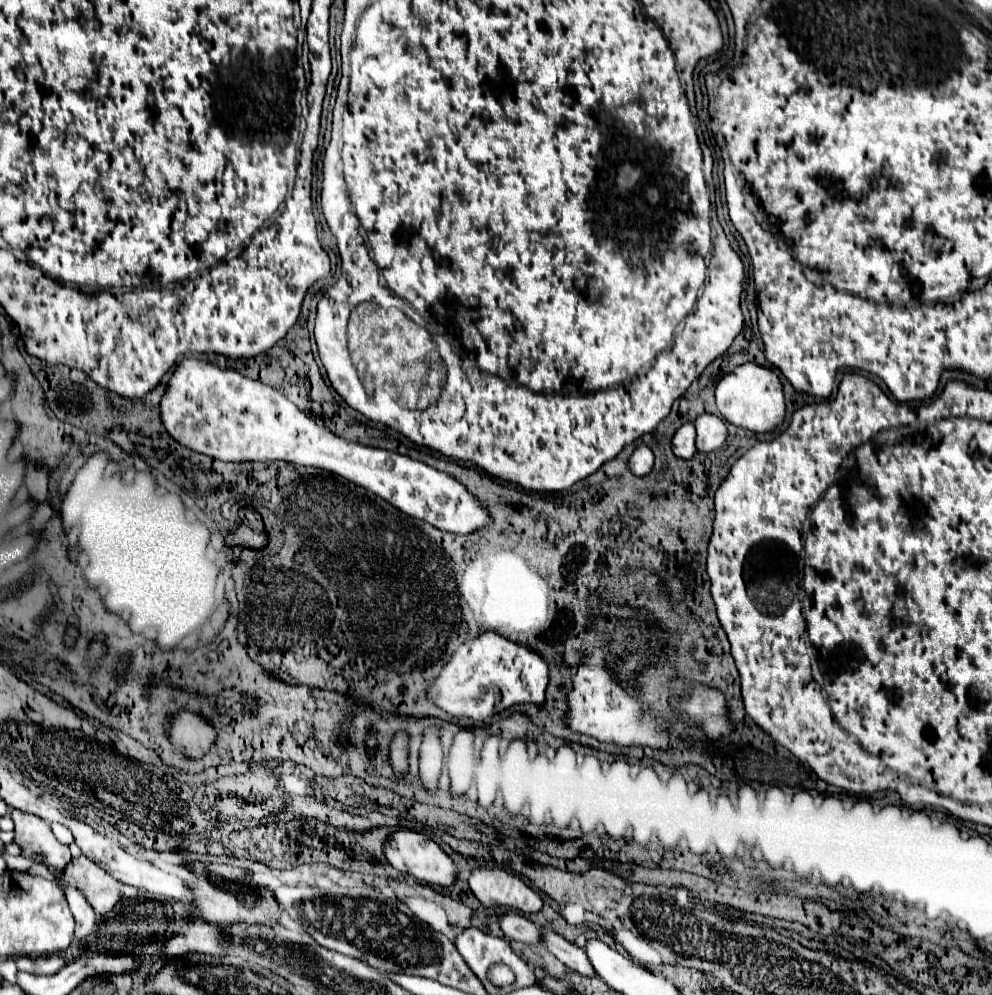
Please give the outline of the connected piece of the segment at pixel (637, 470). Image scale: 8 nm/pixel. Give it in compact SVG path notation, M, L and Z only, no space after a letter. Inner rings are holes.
M639 445L631 459L629 459L629 471L635 475L635 477L645 477L651 473L653 469L653 451L647 447L647 445Z

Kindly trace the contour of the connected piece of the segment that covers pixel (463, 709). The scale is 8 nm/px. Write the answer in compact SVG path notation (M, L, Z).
M483 633L477 639L463 643L443 665L437 679L431 679L427 697L439 709L455 719L471 719L483 723L487 717L519 705L519 703L543 703L545 687L549 683L547 663L531 649L513 643L497 633Z

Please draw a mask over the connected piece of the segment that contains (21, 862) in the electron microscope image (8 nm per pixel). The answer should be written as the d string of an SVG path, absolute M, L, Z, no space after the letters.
M6 853L2 854L10 870L23 871L23 869L29 869L31 865L35 865L37 861L27 861L23 857L14 857Z

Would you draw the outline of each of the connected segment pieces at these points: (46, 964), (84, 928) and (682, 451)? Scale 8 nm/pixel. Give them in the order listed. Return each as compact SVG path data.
M45 955L31 961L29 971L35 975L47 975L47 973L57 973L61 967L63 967L63 959L59 955Z
M65 889L71 913L75 917L75 939L85 939L95 927L97 927L97 917L91 905L83 901L81 893L75 893L73 889Z
M683 423L671 439L671 451L679 459L691 459L695 455L695 427L691 423Z

